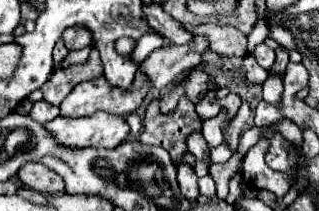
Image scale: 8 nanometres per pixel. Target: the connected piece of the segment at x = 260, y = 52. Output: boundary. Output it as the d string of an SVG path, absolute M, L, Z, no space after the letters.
M259 44L253 52L255 60L265 68L265 70L271 70L271 66L275 64L275 52L271 48L267 48L265 44Z

